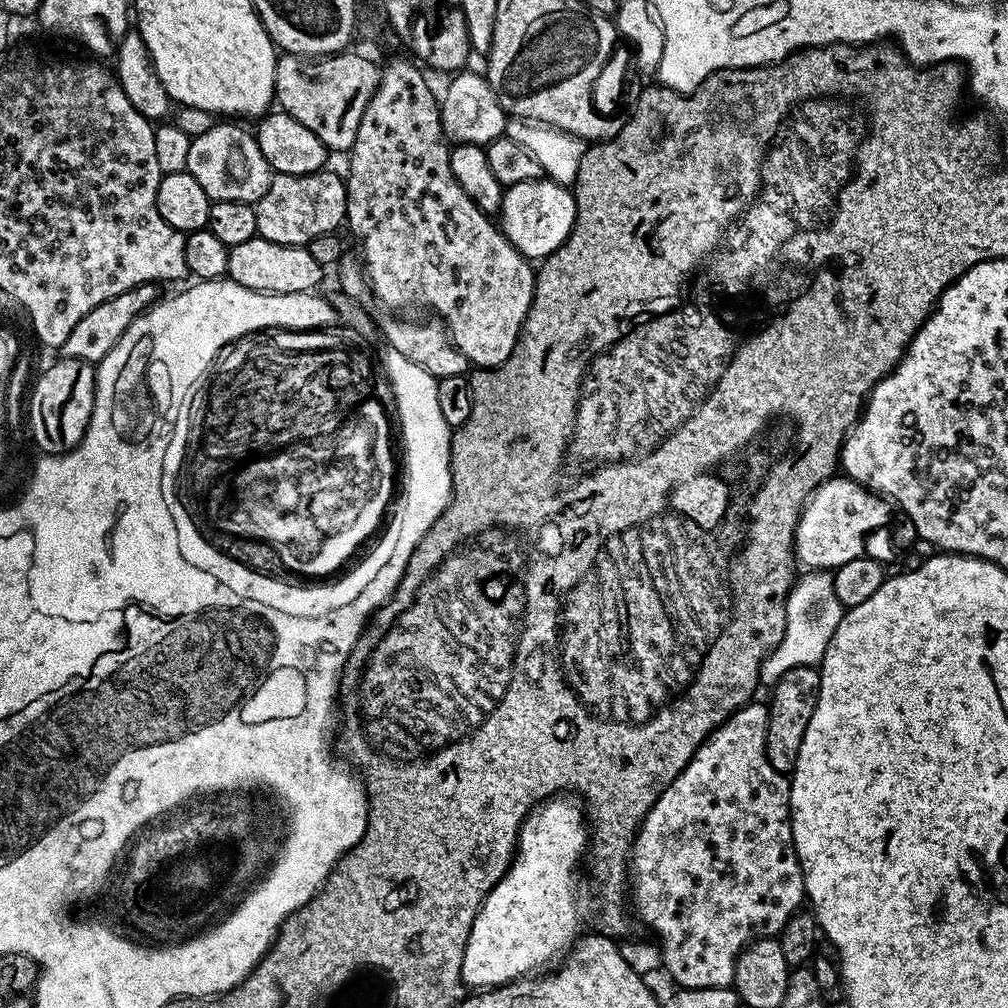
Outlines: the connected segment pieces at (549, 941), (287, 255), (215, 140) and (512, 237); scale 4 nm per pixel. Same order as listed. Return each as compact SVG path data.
M560 794L533 808L528 814L527 823L540 824L540 836L524 834L516 841L512 865L490 890L472 923L460 971L460 979L469 989L499 988L501 984L527 977L548 966L543 964L550 963L555 956L563 957L581 935L580 904L576 901L576 880L572 875L579 864L581 867L582 857L590 843L585 813L575 799Z
M256 235L228 249L227 279L255 292L270 294L316 292L324 280L324 272L326 272L325 265L320 264L318 258L314 258L314 254L310 254L307 246L286 246Z
M236 122L213 123L206 134L192 137L187 171L198 178L198 186L206 190L209 200L226 202L246 202L255 205L266 194L274 175L272 167L262 158L255 135L239 128Z
M541 178L530 182L518 182L514 186L504 188L498 223L504 237L522 255L528 257L529 261L536 262L563 246L574 226L575 217L576 200L571 191L563 184Z

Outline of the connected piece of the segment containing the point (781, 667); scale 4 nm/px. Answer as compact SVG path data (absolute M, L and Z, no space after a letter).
M815 569L803 574L801 580L799 577L788 593L786 630L783 632L782 642L763 660L760 667L759 678L763 687L775 687L778 678L786 670L794 669L798 665L814 666L823 660L825 648L846 611L834 591L834 574L831 571Z

